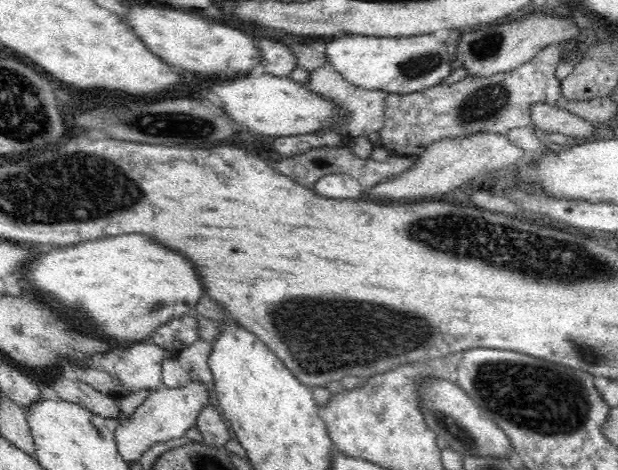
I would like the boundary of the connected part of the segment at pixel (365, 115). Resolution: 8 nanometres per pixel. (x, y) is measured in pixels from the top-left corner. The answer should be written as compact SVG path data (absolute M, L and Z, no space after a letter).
M325 62L321 67L313 70L305 86L309 91L336 103L337 107L342 107L347 113L347 123L341 127L325 129L325 131L315 131L315 136L323 136L329 132L335 132L343 144L348 143L356 137L369 136L371 133L379 132L385 121L385 100L388 95L386 91L363 89L349 83L332 65L331 62Z

